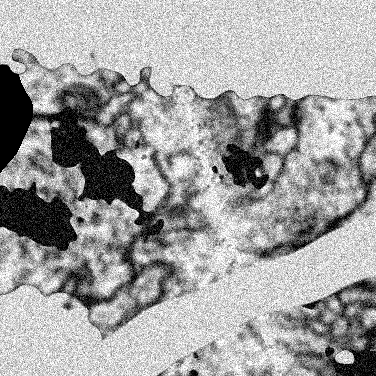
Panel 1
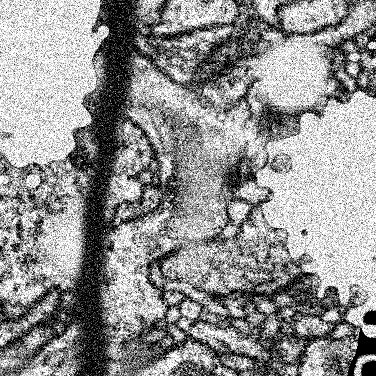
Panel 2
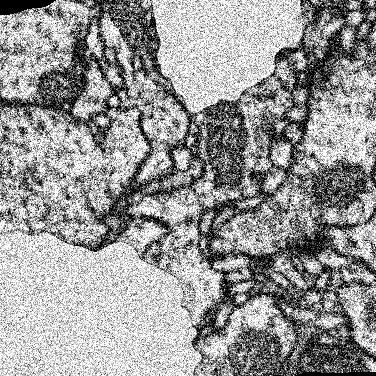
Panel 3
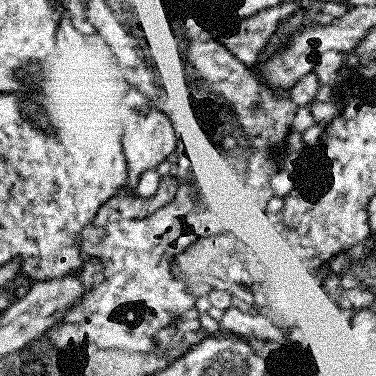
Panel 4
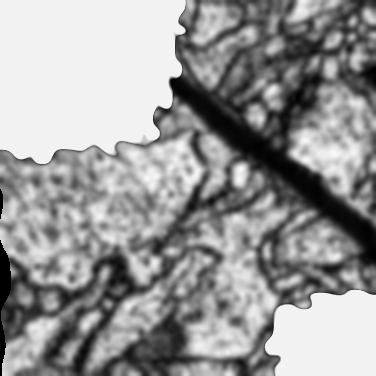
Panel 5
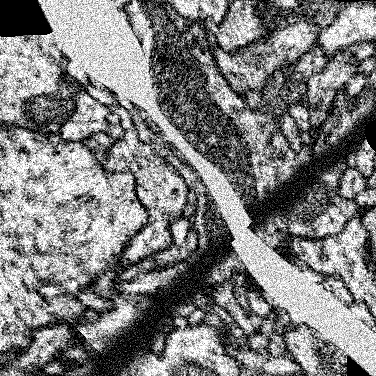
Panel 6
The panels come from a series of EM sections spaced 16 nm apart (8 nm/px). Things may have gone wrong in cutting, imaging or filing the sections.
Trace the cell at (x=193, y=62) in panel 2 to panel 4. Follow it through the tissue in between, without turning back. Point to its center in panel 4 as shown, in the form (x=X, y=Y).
(x=246, y=37)

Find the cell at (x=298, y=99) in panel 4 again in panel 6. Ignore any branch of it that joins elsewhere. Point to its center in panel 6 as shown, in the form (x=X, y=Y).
(x=288, y=128)

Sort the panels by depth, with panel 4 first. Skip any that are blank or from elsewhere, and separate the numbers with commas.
4, 2, 1, 5, 3, 6

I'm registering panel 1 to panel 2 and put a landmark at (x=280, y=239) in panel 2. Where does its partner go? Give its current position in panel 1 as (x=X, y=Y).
(x=315, y=183)

